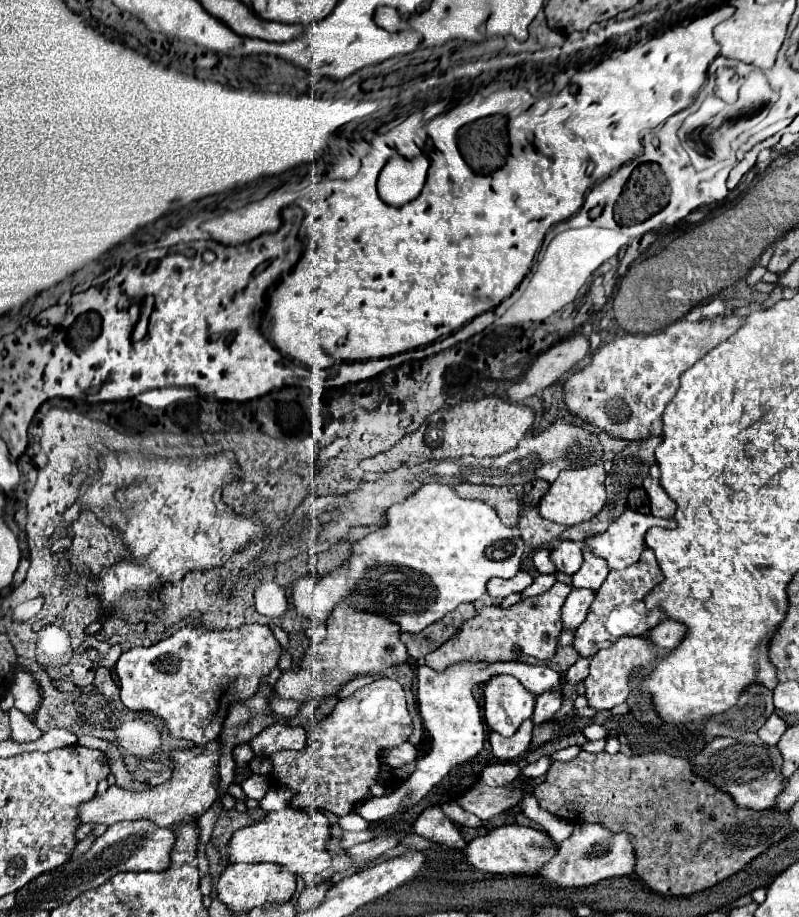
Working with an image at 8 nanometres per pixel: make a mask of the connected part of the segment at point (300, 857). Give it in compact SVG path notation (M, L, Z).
M282 809L268 813L264 821L238 829L228 843L228 863L276 863L288 867L296 875L320 875L330 865L326 843L330 841L330 823L322 813L306 813L300 809Z

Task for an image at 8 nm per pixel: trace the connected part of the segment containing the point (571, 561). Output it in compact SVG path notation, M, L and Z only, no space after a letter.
M562 541L560 545L556 545L552 549L550 559L556 565L556 571L562 571L566 575L574 575L580 569L580 565L582 565L582 549L580 549L580 543Z

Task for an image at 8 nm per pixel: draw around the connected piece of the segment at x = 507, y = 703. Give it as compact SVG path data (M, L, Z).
M496 675L484 685L484 721L486 725L510 737L534 713L536 697L510 675Z

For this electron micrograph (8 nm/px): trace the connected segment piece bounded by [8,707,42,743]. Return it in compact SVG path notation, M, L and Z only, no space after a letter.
M12 707L12 709L8 711L8 715L10 715L12 739L14 739L14 741L18 741L18 743L22 743L22 741L36 741L36 739L42 735L42 731L40 731L38 727L34 727L32 717L22 715L16 707Z

